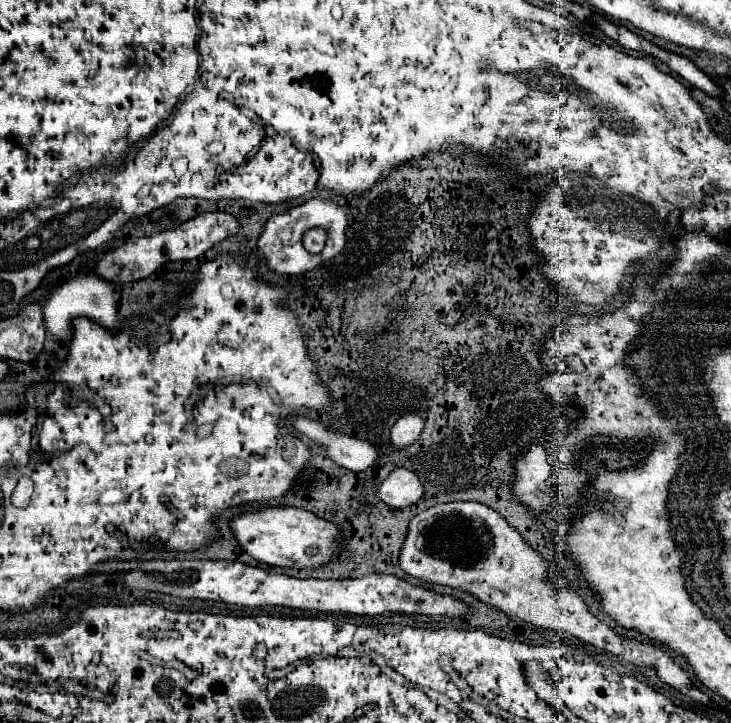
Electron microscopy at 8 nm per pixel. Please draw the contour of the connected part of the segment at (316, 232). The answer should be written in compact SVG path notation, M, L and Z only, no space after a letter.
M310 229L310 231L306 231L306 235L304 235L304 247L306 247L310 253L314 253L314 255L318 255L318 253L322 251L324 241L326 241L326 233L320 231L320 229Z

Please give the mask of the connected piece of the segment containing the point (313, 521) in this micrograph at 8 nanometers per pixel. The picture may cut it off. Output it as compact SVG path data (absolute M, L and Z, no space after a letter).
M264 507L258 511L240 513L230 521L230 529L238 545L256 561L298 569L310 569L314 565L328 563L334 547L340 541L340 531L336 525L296 507Z

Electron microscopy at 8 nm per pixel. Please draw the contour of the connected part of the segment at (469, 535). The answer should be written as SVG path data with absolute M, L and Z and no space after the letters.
M454 501L434 505L414 515L408 523L408 535L400 549L400 567L414 579L466 591L478 601L492 605L506 615L516 615L534 627L570 633L598 649L626 659L636 667L654 669L662 683L696 701L700 699L700 691L690 685L686 671L674 663L672 655L652 643L642 643L614 633L588 611L580 593L572 589L558 591L552 587L548 581L546 561L506 523L502 515L482 503Z

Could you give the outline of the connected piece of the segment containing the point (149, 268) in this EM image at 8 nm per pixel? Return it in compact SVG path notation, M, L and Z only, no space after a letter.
M202 213L198 217L192 217L168 231L156 233L152 237L144 237L144 239L136 239L136 241L128 241L126 245L118 247L112 253L106 253L102 257L102 261L96 267L96 273L102 275L104 279L112 281L112 283L130 283L130 281L138 281L144 279L148 275L152 275L156 269L160 269L164 263L170 261L188 261L194 257L200 257L202 253L206 253L210 247L214 247L216 243L220 243L222 239L234 235L238 231L238 221L228 215L228 213Z

